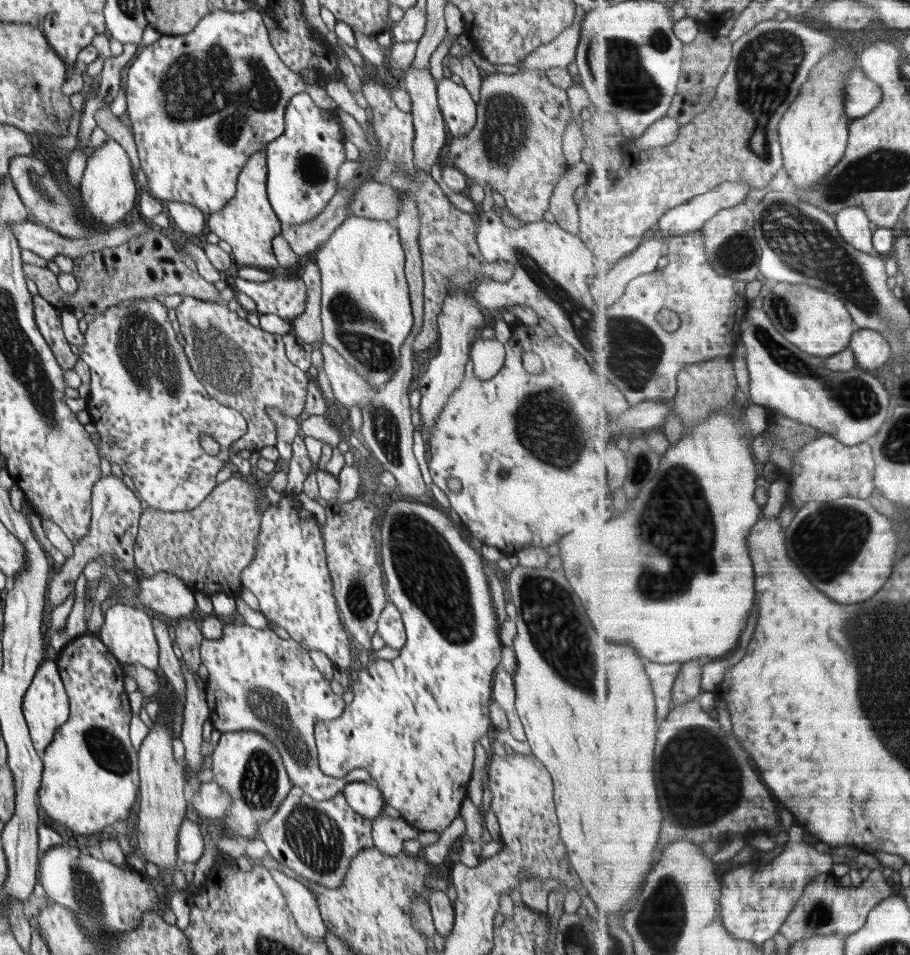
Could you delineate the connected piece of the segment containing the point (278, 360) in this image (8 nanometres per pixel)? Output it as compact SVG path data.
M186 295L176 311L184 342L184 353L191 370L211 398L216 398L224 406L236 409L247 420L247 431L231 446L232 450L238 455L240 450L257 453L264 447L274 447L277 443L277 430L268 410L278 409L285 415L298 418L306 405L306 387L310 377L288 360L283 336L268 334L261 328L255 328L223 303L204 301Z

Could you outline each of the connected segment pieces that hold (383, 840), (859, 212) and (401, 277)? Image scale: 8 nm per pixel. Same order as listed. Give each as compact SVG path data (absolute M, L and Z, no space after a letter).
M384 813L375 819L372 826L374 847L388 856L396 856L404 850L404 842L416 839L418 834L420 832L402 818L388 818Z
M848 206L836 214L842 234L848 242L876 256L884 255L875 245L877 225L862 206Z
M350 215L316 250L322 275L321 318L324 343L332 346L370 388L384 387L399 370L400 350L413 328L409 286L405 277L405 252L394 222Z

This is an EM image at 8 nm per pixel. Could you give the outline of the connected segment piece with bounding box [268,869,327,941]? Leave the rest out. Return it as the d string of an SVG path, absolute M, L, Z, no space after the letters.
M269 870L274 882L282 889L287 906L292 911L298 928L306 937L310 939L322 939L326 937L325 924L323 923L316 899L311 890L298 882L289 878L286 874L276 870Z

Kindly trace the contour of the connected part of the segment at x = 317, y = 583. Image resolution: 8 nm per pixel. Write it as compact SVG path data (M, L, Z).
M292 492L284 493L277 505L270 505L262 515L261 531L258 536L256 556L242 571L243 588L248 589L258 600L259 611L273 626L284 628L290 639L308 650L320 650L336 667L352 669L357 664L357 647L353 644L341 619L333 582L327 563L327 554L321 527L314 517L300 518L301 505Z

